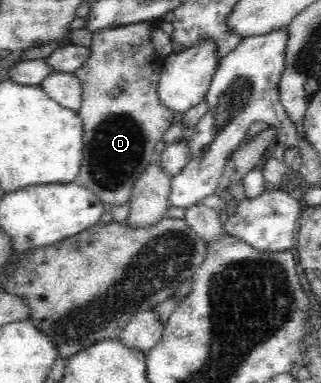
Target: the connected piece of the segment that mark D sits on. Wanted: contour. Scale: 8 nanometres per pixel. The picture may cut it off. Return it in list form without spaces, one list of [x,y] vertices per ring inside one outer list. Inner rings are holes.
[[[148,21],[130,24],[114,30],[101,29],[93,33],[89,59],[74,72],[82,83],[82,102],[79,118],[84,126],[82,164],[76,181],[96,194],[103,202],[120,205],[129,202],[135,183],[145,172],[156,154],[154,149],[163,140],[164,132],[172,125],[174,113],[159,99],[158,84],[160,69],[165,56],[160,56],[150,44]]]

